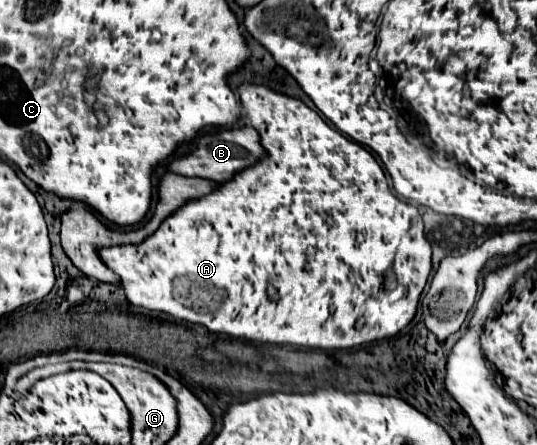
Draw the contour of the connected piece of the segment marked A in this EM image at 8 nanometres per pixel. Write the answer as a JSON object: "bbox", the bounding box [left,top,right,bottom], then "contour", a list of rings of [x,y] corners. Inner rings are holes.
{"bbox":[97,83,431,351],"contour":[[[251,83],[239,85],[239,97],[241,97],[241,109],[243,109],[241,117],[245,125],[251,125],[259,133],[259,141],[267,153],[261,159],[261,165],[253,165],[243,171],[237,171],[233,179],[217,183],[217,187],[209,195],[187,201],[183,209],[169,215],[159,225],[159,229],[147,239],[143,239],[139,245],[117,245],[117,247],[99,249],[97,251],[99,259],[111,271],[115,271],[115,275],[119,277],[119,285],[131,305],[143,307],[149,311],[169,313],[178,321],[205,325],[211,333],[225,333],[225,335],[249,339],[249,341],[263,341],[263,343],[275,343],[275,345],[291,345],[298,349],[323,351],[352,349],[360,346],[361,343],[371,343],[377,339],[397,335],[401,329],[405,329],[413,321],[417,307],[419,307],[421,293],[431,273],[431,245],[425,239],[425,227],[423,227],[423,219],[417,207],[407,201],[401,201],[399,197],[391,193],[381,165],[365,147],[357,145],[355,141],[349,141],[345,135],[329,127],[301,99],[273,91],[263,85],[251,85]],[[387,269],[393,269],[395,279],[397,279],[397,287],[393,291],[385,291]]]}

